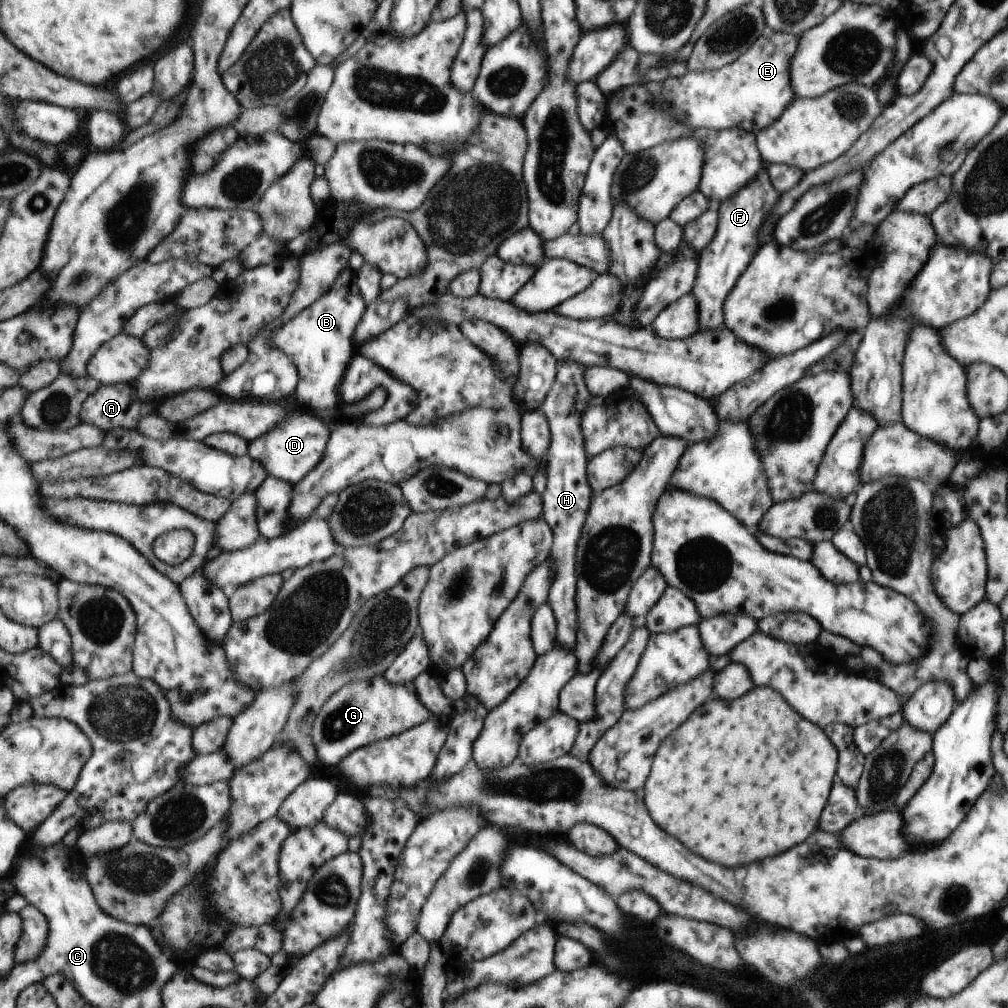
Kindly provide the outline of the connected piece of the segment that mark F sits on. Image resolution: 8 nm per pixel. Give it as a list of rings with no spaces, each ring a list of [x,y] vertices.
[[[766,165],[761,166],[761,174],[757,174],[757,178],[753,177],[753,182],[749,181],[749,186],[743,185],[740,189],[737,189],[736,192],[731,195],[727,196],[724,200],[717,201],[716,204],[714,205],[715,209],[717,212],[719,212],[719,225],[716,229],[716,234],[712,238],[712,242],[707,246],[707,248],[701,250],[698,258],[698,265],[697,265],[697,270],[696,270],[696,280],[695,284],[692,286],[692,289],[690,292],[694,296],[694,299],[698,302],[698,332],[701,331],[706,331],[707,329],[716,329],[717,327],[720,327],[723,325],[724,319],[723,319],[723,304],[724,300],[727,298],[729,292],[731,292],[733,286],[736,284],[737,277],[740,276],[741,273],[744,272],[746,269],[745,266],[749,264],[749,260],[751,260],[751,256],[755,254],[755,248],[757,246],[761,246],[759,244],[755,244],[755,238],[757,238],[758,242],[758,237],[755,236],[755,232],[758,233],[758,230],[760,229],[760,226],[762,225],[762,222],[764,221],[764,216],[766,213],[768,213],[768,210],[776,203],[776,200],[778,199],[778,196],[780,195],[773,187],[770,178],[768,177],[768,171],[765,169]]]

